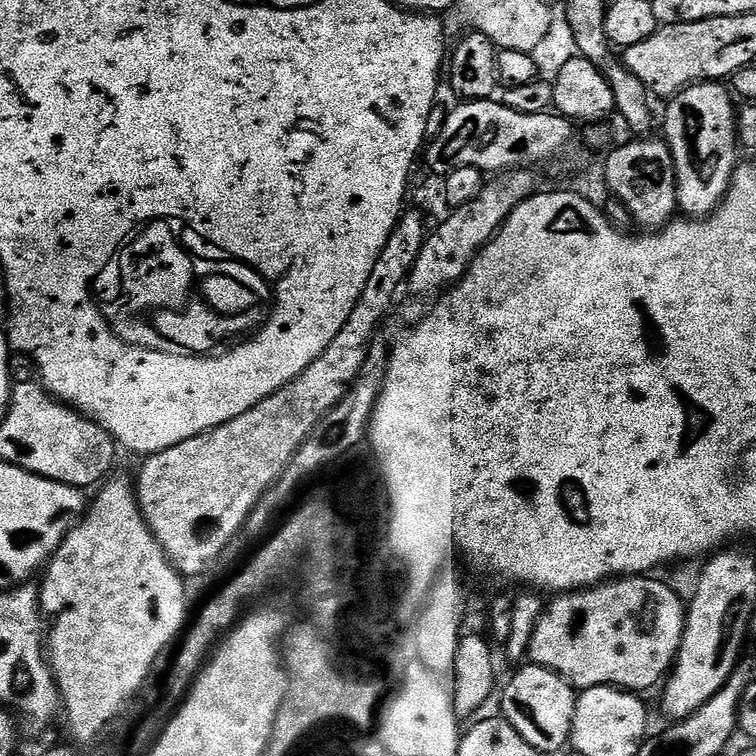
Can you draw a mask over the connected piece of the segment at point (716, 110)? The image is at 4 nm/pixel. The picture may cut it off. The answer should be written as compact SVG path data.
M715 80L690 84L667 101L664 133L676 171L676 203L681 213L703 218L720 207L720 201L732 184L738 157L738 108L732 105L729 85Z

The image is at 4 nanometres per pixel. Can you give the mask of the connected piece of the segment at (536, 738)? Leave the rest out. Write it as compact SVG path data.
M528 662L515 670L517 672L513 674L512 681L505 686L504 697L500 700L501 710L499 711L503 719L508 720L510 726L514 726L514 730L518 730L518 734L522 734L522 738L526 738L526 742L530 742L530 746L534 746L541 754L556 752L563 744L565 747L572 738L572 723L576 709L577 693L572 685L564 677L553 672L551 668L544 668L540 664Z

